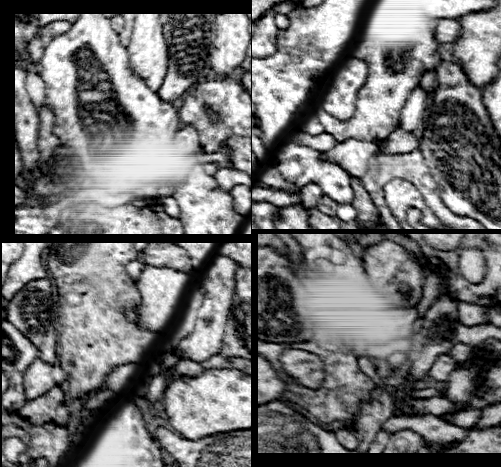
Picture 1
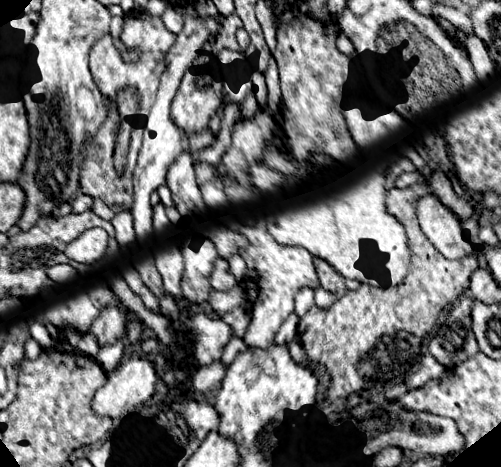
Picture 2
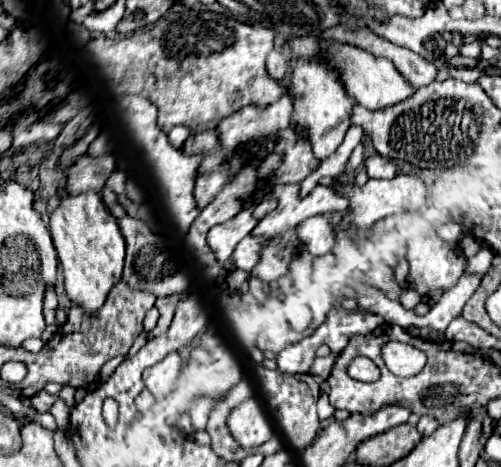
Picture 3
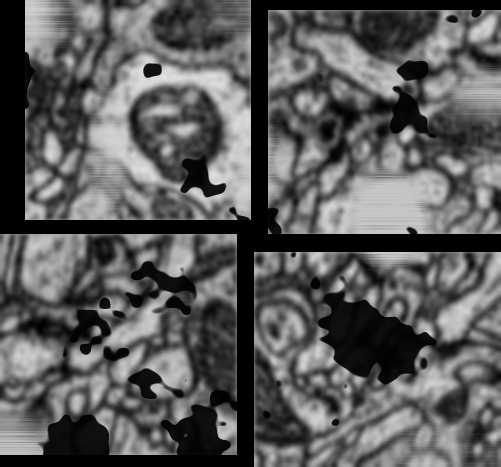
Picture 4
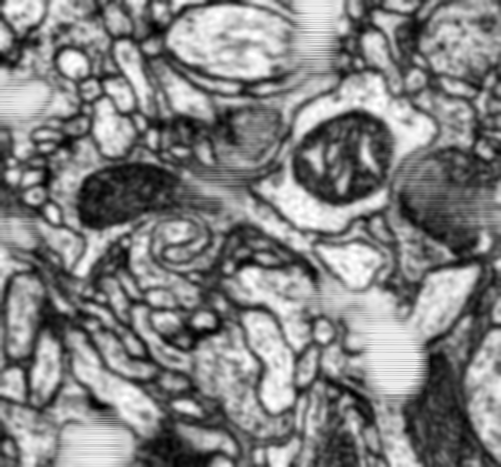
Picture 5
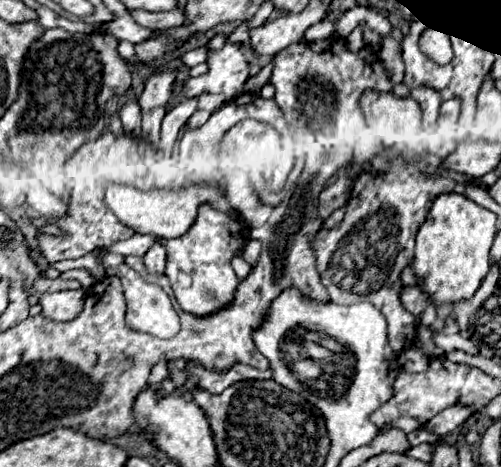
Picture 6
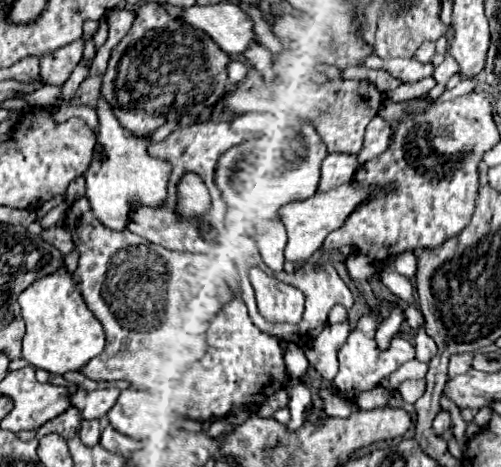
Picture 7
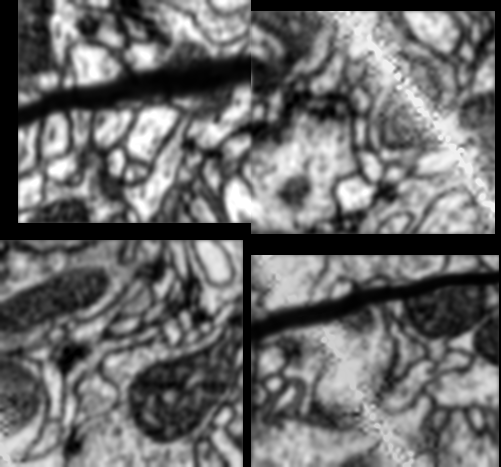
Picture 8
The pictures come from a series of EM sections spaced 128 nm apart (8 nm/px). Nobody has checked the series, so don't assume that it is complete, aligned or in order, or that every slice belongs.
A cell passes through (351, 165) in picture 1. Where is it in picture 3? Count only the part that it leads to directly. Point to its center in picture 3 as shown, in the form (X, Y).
(321, 367)

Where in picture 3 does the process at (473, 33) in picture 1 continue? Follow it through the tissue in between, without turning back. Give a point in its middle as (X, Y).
(382, 451)

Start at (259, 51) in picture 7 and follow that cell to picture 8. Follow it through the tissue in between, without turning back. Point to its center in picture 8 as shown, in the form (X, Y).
(468, 53)

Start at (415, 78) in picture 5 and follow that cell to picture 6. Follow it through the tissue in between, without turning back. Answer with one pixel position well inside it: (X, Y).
(422, 451)

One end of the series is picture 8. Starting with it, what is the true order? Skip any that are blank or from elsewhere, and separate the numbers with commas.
8, 7, 6, 5, 4, 3, 2, 1

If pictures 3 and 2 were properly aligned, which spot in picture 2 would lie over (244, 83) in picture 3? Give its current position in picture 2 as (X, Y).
(339, 347)

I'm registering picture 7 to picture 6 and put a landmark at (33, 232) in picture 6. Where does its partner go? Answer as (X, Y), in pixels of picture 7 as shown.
(479, 120)

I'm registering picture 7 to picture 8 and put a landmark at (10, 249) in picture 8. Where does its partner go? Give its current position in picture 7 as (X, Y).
(276, 16)

